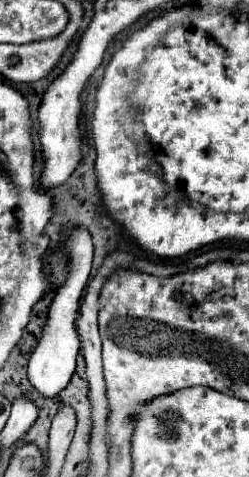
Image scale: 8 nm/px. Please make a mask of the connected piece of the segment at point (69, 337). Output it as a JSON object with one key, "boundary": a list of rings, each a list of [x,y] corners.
{"boundary":[[[77,227],[69,235],[65,235],[63,245],[67,249],[69,263],[71,263],[69,277],[67,277],[65,285],[57,289],[57,295],[55,295],[55,299],[51,303],[51,309],[49,309],[49,319],[47,319],[43,337],[41,337],[37,349],[33,351],[31,361],[29,361],[29,369],[27,369],[27,377],[29,377],[31,385],[47,399],[53,399],[55,395],[59,395],[67,387],[67,383],[69,383],[69,379],[75,371],[75,357],[79,353],[79,337],[77,337],[77,331],[75,331],[75,315],[77,315],[77,309],[79,309],[81,293],[83,293],[83,289],[87,285],[87,279],[89,279],[91,259],[93,259],[91,235],[83,227]]]}

